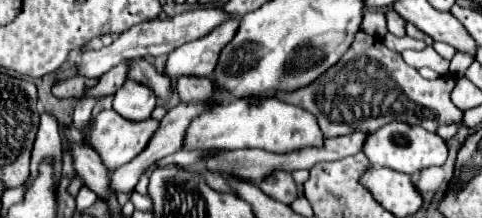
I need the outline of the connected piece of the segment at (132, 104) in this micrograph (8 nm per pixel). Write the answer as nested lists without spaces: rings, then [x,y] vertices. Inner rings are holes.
[[[125,80],[125,84],[117,90],[113,100],[113,110],[133,122],[147,120],[155,106],[157,96],[151,92],[151,88],[135,80]]]

